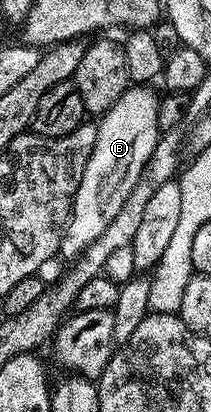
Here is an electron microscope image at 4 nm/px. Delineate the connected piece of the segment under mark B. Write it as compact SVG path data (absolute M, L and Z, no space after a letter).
M131 85L97 121L94 150L86 162L82 183L72 201L72 215L60 241L60 254L75 256L92 244L114 220L138 182L162 131L158 128L159 95L149 85Z

